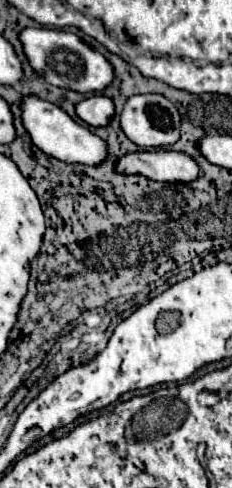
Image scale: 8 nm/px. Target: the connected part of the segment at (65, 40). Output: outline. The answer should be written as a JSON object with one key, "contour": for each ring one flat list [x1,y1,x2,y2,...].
{"contour":[[27,27,19,33,19,41,23,45,23,53,27,55,33,71,55,87,63,87,79,93,95,93,95,91,103,91,113,81,111,63,99,51,85,45,71,31]]}

